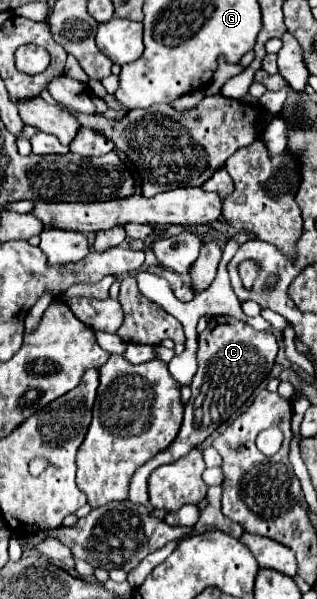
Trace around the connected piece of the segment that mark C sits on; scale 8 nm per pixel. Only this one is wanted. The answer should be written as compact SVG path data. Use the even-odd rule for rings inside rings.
M214 316L208 322L208 328L198 334L198 370L192 380L192 396L184 408L184 422L178 438L170 444L168 450L156 454L150 462L140 466L132 476L128 499L135 504L149 502L148 476L154 468L162 464L172 464L186 456L192 448L202 444L224 420L228 420L254 392L254 388L270 374L278 344L272 332L258 332L252 326L232 318L232 316Z

